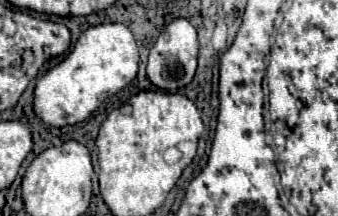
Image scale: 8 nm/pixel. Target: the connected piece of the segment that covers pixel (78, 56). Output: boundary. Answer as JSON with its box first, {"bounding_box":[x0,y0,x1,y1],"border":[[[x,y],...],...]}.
{"bounding_box":[35,23,139,125],"border":[[[101,23],[83,31],[73,51],[51,71],[37,79],[35,115],[49,125],[75,125],[87,119],[99,103],[123,89],[137,75],[139,49],[133,33],[121,23]]]}

